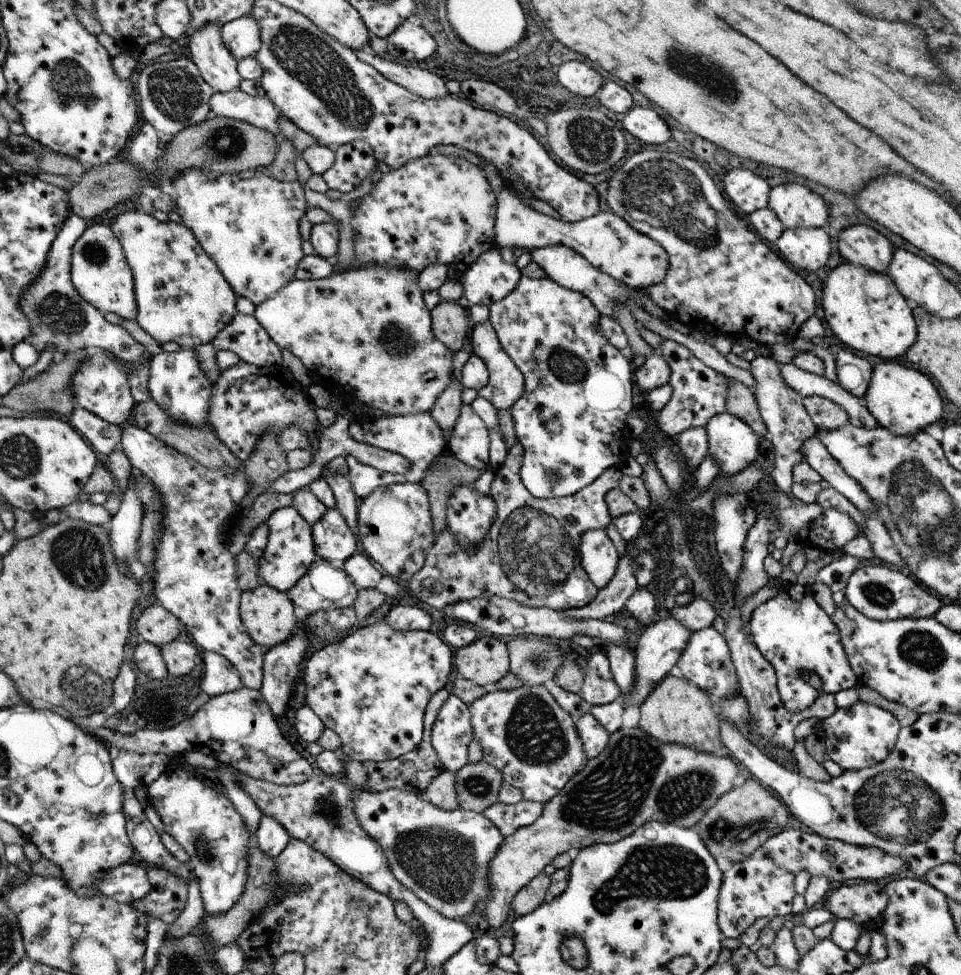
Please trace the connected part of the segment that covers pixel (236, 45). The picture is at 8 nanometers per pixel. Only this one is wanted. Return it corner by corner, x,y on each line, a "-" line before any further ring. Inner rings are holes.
240,17
223,25
224,45
237,61
254,57
262,46
261,22
255,17

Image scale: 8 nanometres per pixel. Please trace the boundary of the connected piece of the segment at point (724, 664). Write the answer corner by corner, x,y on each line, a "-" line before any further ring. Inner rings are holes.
714,627
703,628
692,633
688,646
682,650
676,662
675,670
698,688
706,691
713,703
720,698
728,698
740,693
738,675
730,658
730,648
724,636

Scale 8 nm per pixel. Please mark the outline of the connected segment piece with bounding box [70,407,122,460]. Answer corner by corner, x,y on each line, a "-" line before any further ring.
82,407
74,408
70,424
75,425
91,441
92,448
96,448
96,452
101,452
103,460
118,448
122,438
120,425
114,425

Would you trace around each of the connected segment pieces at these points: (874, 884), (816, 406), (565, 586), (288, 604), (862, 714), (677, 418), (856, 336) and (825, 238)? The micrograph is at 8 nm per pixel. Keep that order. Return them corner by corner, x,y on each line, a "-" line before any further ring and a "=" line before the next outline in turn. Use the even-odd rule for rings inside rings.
867,881
855,886
842,884
828,896
823,908
832,912
835,919
852,920
854,924
866,926
883,914
887,902
886,888
877,881
=
816,395
803,397
803,403
806,412
820,431
836,430
849,423
848,414
844,412
844,408
827,398
=
520,442
514,443
506,454
506,460
494,469
490,496
496,500
496,518
484,544
477,544
474,552
464,552
456,544
452,532
446,530
435,538
435,543
427,550
424,566
406,583
406,590
420,602
444,610
450,604
476,598
500,596
515,600
529,607
548,607
552,610
570,610
590,604
597,595
594,586
580,564
580,538
590,530
606,530
612,524
612,517
605,496
610,490
618,489
623,472
616,466
604,470
594,482
585,486
575,495
562,498
541,499
532,496
522,484
520,471
524,458
524,448
=
261,582
252,590
243,592
240,612
242,613
243,623
246,625
248,633
251,634
252,640
261,645
266,651
286,642
298,630
296,628
298,618
294,616
291,597
264,582
=
860,700
850,708
837,707
832,716
821,721
820,731
829,758
844,771
855,771
884,762
896,744
900,729
898,720
891,712
=
663,339
660,342
660,353
670,368
668,384
672,386
672,394
668,404
655,416
660,430
670,438
676,438
688,428
705,428
712,416
726,411
730,378
706,366
686,346
674,340
=
847,261
834,267
828,279
823,284
822,308
830,330
838,337
838,340
848,346
850,350
862,352
866,356
876,356
882,361
895,361
902,358
908,348
917,340
917,324
912,312
913,305
900,294
896,283
887,273
874,272
850,264
=
822,227
784,229
776,240
776,246
783,260
808,272
826,266
832,254
830,236

